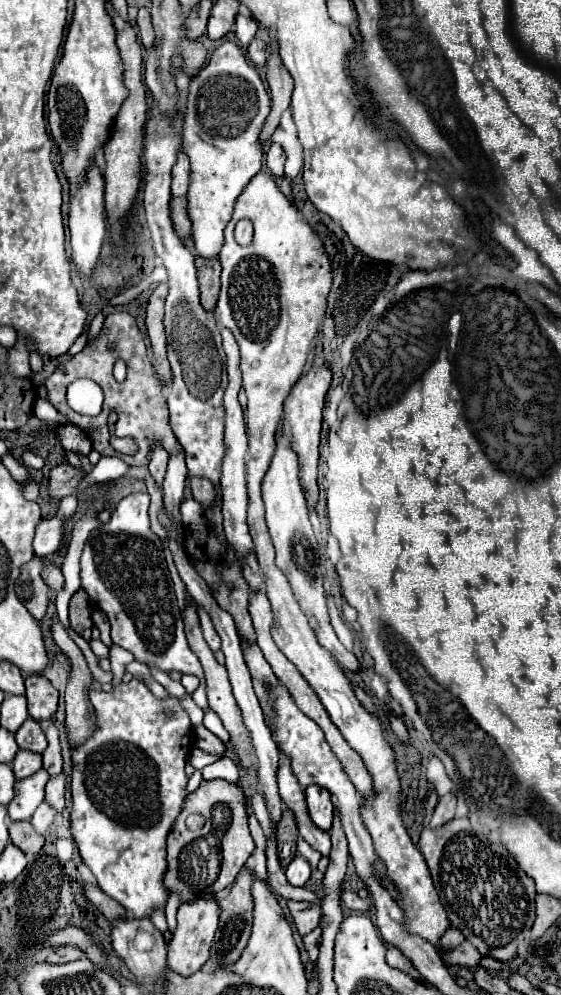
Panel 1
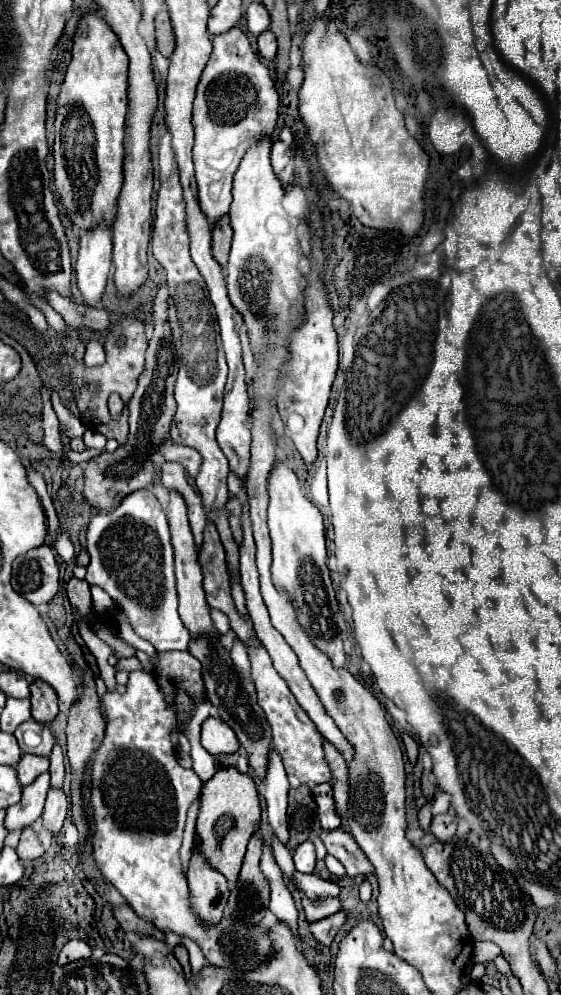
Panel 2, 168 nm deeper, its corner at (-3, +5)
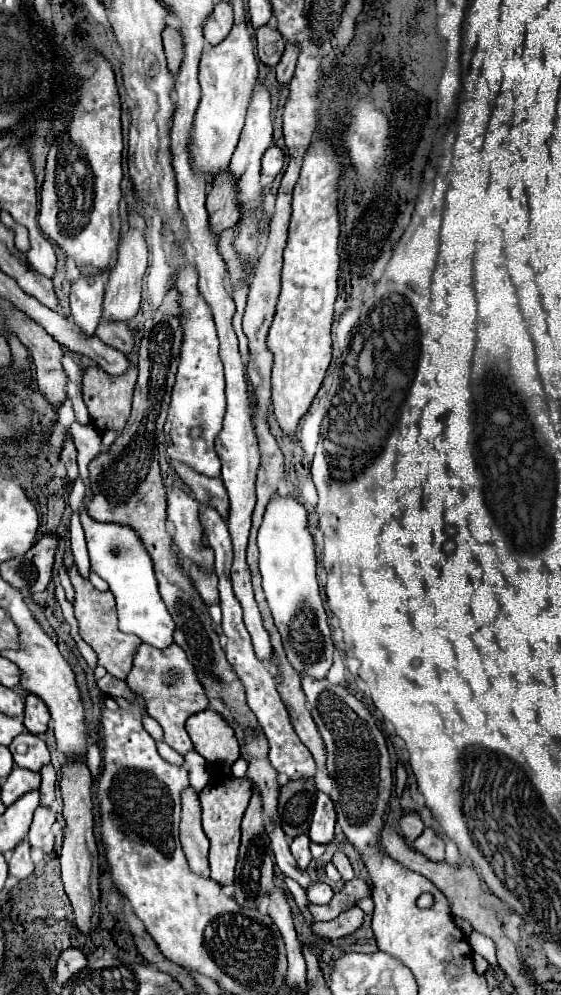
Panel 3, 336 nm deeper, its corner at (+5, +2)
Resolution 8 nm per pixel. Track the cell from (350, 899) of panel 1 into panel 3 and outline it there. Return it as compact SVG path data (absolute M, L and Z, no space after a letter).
M313 883L309 889L307 889L307 897L311 903L317 903L317 905L325 905L333 899L333 889L327 885L327 883Z

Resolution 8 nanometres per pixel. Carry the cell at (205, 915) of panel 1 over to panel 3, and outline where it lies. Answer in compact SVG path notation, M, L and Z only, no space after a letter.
M191 785L181 791L181 833L179 837L181 837L181 845L189 861L189 867L195 873L209 875L209 863L207 863L209 839L205 837L201 829L199 793Z

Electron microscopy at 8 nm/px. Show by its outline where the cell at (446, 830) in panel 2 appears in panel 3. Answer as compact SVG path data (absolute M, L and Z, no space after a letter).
M425 829L419 839L415 839L413 849L425 855L429 861L443 861L445 857L445 843L441 837L435 835L433 829Z

